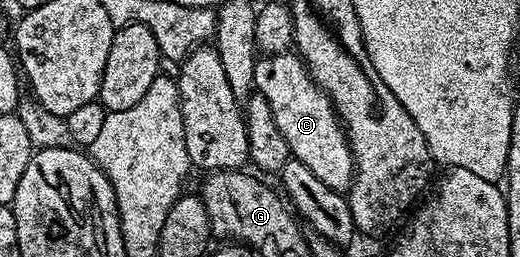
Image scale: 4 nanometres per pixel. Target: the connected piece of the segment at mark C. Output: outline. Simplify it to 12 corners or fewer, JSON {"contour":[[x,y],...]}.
{"contour":[[290,50],[256,62],[291,157],[345,193],[354,156],[338,113]]}

